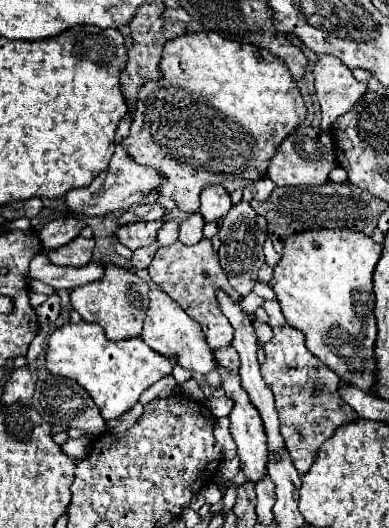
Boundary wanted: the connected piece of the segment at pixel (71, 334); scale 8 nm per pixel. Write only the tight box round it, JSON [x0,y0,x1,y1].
[46,322,174,420]

